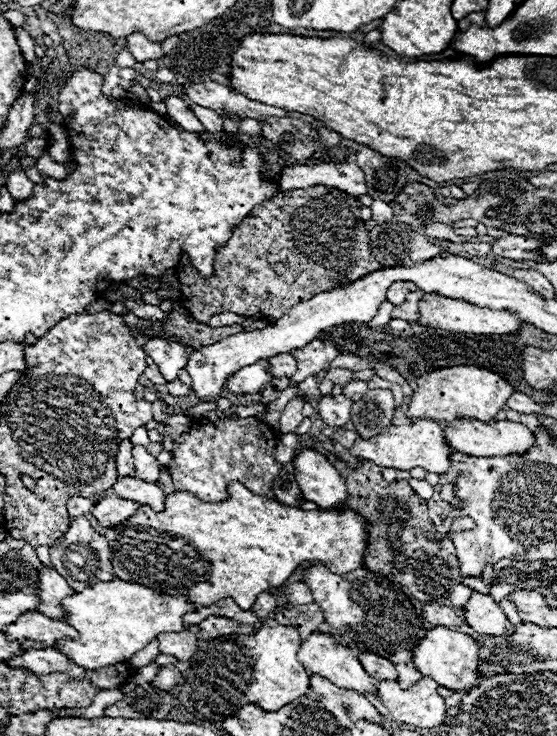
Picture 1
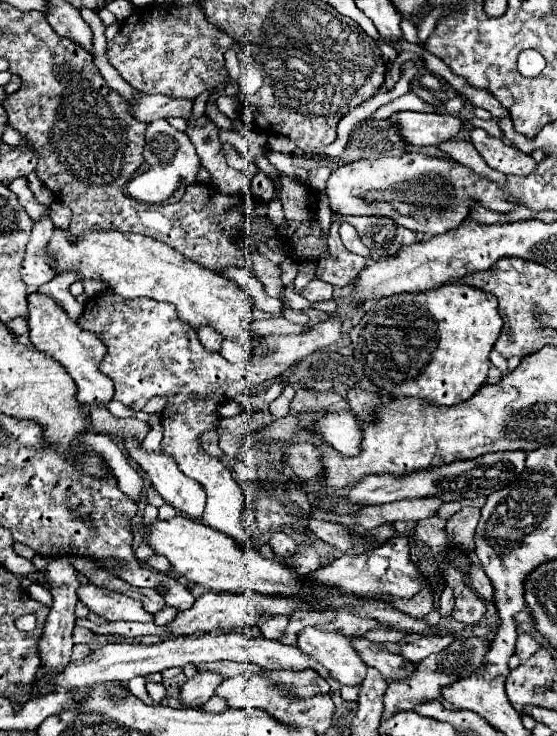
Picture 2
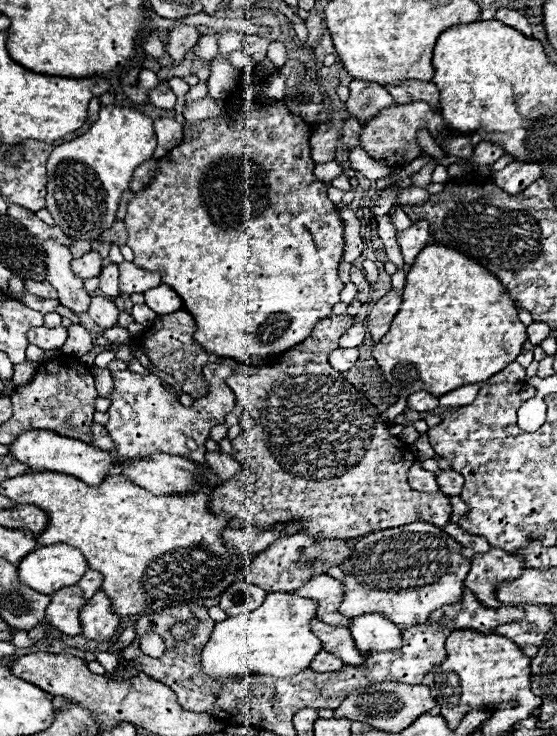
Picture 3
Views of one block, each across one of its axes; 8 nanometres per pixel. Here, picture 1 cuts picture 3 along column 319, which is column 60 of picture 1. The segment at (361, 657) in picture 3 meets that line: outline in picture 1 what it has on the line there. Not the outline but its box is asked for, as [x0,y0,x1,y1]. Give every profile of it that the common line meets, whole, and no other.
[2,612,78,648]

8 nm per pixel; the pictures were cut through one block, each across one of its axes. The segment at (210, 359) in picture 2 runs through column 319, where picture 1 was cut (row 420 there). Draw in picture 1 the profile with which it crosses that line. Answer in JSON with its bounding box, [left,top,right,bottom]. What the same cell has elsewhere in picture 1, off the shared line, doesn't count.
[318,396,352,426]

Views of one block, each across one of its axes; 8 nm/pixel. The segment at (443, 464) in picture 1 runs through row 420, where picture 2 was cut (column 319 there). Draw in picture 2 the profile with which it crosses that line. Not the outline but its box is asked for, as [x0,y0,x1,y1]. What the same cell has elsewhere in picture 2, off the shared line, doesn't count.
[314,406,362,456]

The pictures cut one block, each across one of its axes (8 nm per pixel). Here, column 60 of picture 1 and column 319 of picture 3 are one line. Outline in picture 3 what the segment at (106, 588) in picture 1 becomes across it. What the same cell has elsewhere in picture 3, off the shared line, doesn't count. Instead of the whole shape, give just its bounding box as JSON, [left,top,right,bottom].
[202,592,322,678]

